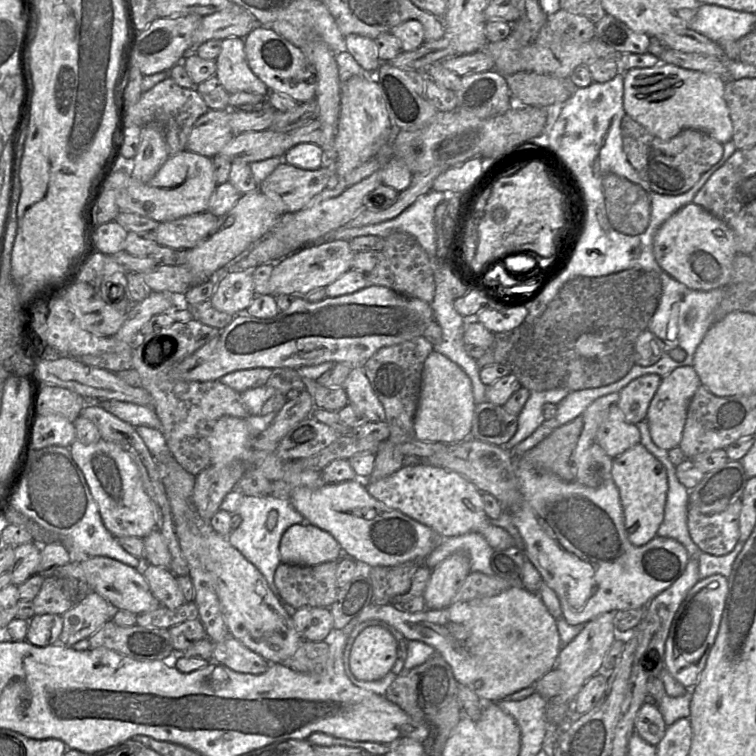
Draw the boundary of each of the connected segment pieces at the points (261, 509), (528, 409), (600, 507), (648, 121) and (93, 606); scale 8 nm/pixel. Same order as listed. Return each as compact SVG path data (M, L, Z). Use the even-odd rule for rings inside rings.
M243 495L236 513L241 517L241 523L237 529L231 531L227 536L229 543L260 571L275 597L292 617L297 609L289 605L282 598L275 585L274 574L282 562L279 544L283 533L292 525L304 523L304 517L293 507L289 499L273 496Z
M530 394L518 415L518 428L515 435L504 445L509 451L525 438L529 437L544 421L543 406L551 403L540 394Z
M516 457L515 474L522 501L518 509L510 512L523 539L525 557L535 566L543 582L556 593L562 617L569 625L584 625L607 612L644 609L685 571L690 556L678 541L659 536L642 546L634 546L629 541L619 491L613 479L591 488L576 481L564 481Z
M667 63L624 72L623 107L625 113L653 136L669 140L685 129L708 134L721 144L732 141L733 125L724 99L722 78Z
M90 591L61 615L63 627L58 643L72 647L76 642L89 638L111 619L114 610L116 609L105 598Z

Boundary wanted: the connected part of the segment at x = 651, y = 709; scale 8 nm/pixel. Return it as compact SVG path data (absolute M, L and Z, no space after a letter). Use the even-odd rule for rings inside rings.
M651 699L645 701L634 720L635 732L647 743L656 746L663 738L666 728L657 704Z

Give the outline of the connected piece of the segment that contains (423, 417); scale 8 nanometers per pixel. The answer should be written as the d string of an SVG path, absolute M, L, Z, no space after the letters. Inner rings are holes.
M433 350L422 372L421 391L414 418L415 438L425 442L451 444L468 437L473 425L475 401L466 372L448 357Z

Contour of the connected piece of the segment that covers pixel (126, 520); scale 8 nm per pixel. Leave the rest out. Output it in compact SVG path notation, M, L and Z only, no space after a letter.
M101 438L91 444L76 439L69 450L98 505L104 526L113 536L144 538L156 529L156 508L144 490L137 465L124 449Z

